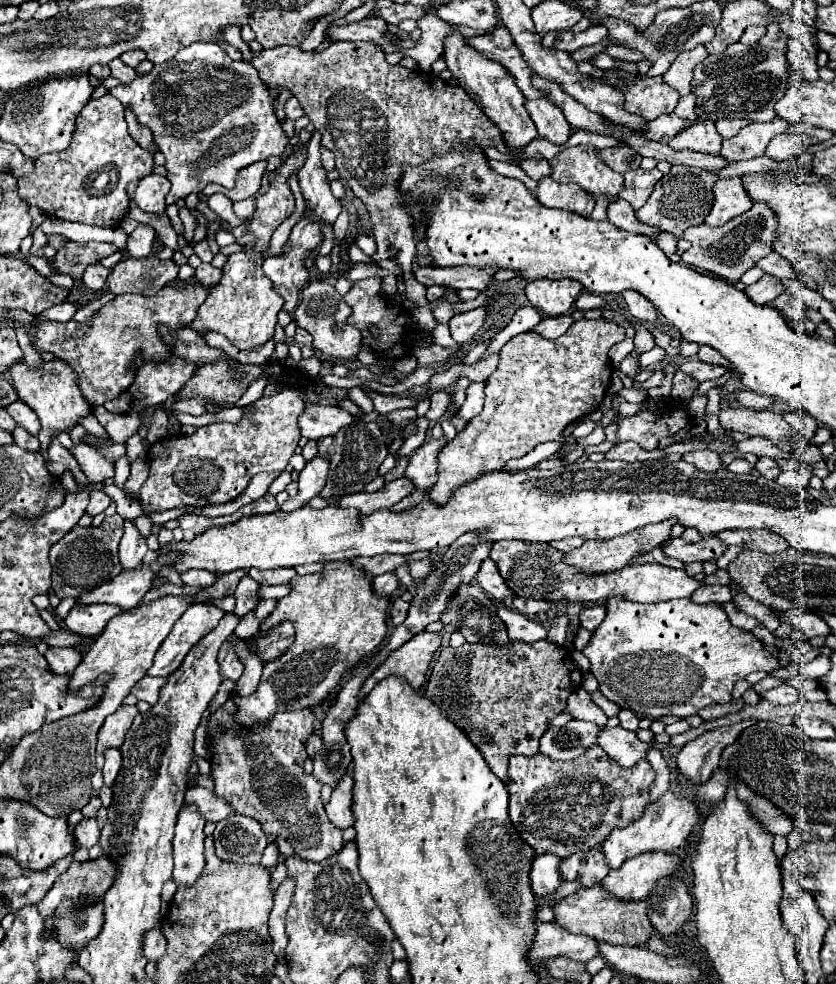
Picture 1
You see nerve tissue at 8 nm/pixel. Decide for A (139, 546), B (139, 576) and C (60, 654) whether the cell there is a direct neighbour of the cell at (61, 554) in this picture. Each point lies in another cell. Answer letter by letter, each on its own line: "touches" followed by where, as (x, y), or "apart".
A: touches (122, 535)
B: touches (97, 585)
C: apart

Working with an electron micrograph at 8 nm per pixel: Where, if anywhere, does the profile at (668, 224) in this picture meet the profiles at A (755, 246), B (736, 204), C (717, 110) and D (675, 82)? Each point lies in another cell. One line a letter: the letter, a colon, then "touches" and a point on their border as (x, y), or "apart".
A: touches (691, 227)
B: touches (712, 202)
C: apart
D: apart

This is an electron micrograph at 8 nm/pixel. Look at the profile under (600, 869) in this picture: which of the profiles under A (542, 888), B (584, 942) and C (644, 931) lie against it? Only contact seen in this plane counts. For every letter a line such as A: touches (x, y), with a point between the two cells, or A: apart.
A: touches (560, 872)
B: apart
C: touches (592, 885)

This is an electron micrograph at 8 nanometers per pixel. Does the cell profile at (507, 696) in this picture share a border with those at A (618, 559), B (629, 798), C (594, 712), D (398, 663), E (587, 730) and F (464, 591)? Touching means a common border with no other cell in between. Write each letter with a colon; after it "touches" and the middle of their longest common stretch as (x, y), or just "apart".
A: apart
B: touches (517, 755)
C: touches (568, 696)
D: touches (436, 654)
E: touches (540, 738)
F: touches (489, 644)

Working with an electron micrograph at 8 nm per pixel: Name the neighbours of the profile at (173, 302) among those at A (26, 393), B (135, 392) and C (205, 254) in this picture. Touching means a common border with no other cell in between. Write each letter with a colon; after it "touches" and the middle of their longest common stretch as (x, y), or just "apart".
A: touches (77, 381)
B: touches (135, 375)
C: apart

